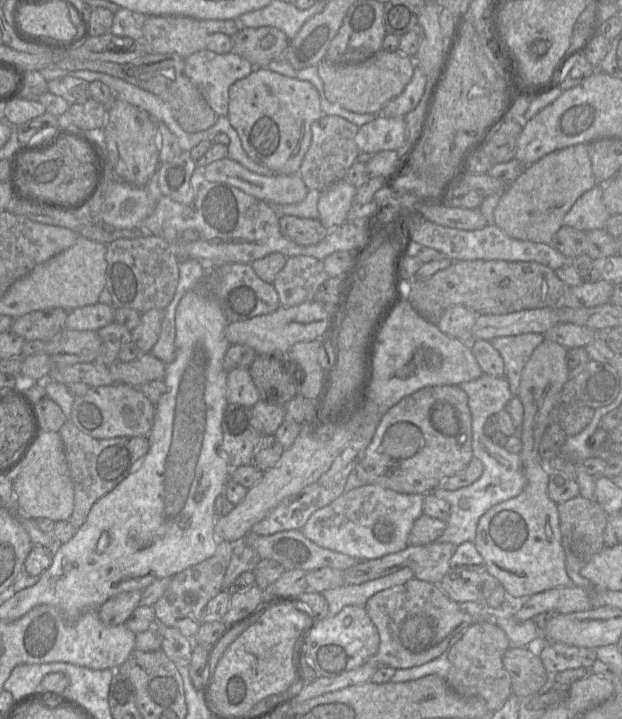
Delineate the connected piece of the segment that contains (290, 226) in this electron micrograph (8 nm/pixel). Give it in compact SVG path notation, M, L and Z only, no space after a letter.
M294 215L280 216L279 225L285 237L303 246L321 242L330 231L319 219L300 218Z

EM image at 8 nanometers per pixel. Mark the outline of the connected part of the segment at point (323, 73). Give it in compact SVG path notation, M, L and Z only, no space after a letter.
M380 50L368 59L353 64L337 64L323 59L317 70L328 101L358 114L381 114L385 104L398 96L410 82L415 66L413 58L399 51Z

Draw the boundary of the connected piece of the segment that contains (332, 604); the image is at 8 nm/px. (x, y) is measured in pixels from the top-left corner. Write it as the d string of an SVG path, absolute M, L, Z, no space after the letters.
M403 568L388 576L359 585L343 585L339 588L326 590L322 596L328 603L328 617L335 617L346 606L364 608L368 599L376 593L402 585L413 578L412 570Z

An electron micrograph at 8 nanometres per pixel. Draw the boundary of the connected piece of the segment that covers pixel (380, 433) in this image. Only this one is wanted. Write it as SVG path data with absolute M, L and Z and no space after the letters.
M458 385L428 386L404 397L382 414L355 472L366 484L380 485L398 493L425 495L440 487L445 479L463 471L472 458L472 420L466 393Z

